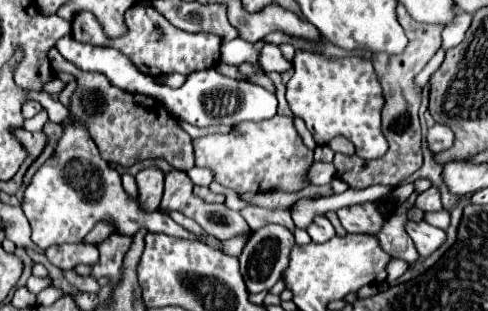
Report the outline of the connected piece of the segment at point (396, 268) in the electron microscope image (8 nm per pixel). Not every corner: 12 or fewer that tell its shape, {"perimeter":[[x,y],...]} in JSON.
{"perimeter":[[390,261],[388,283],[402,277],[408,269],[406,261]]}

